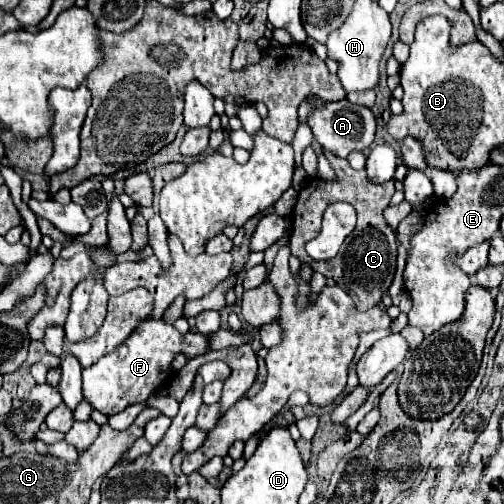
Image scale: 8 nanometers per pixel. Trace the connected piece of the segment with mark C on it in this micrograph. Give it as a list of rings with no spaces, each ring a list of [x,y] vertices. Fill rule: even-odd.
[[[325,151],[327,159],[331,161],[331,167],[337,173],[337,181],[323,181],[319,177],[313,177],[305,183],[305,187],[299,191],[297,205],[293,209],[293,233],[291,233],[291,253],[297,255],[301,261],[309,263],[313,271],[323,273],[325,277],[333,277],[335,283],[343,289],[349,291],[353,297],[355,305],[359,305],[359,311],[367,311],[373,305],[381,301],[383,291],[389,289],[393,275],[395,275],[395,265],[397,265],[397,237],[391,225],[383,219],[383,209],[391,203],[391,197],[395,193],[393,181],[387,183],[371,183],[367,179],[365,171],[353,171],[347,163],[347,159],[337,157],[329,151]],[[337,201],[351,203],[357,211],[357,227],[355,231],[343,241],[343,247],[335,255],[335,259],[327,261],[317,261],[307,255],[305,243],[311,241],[311,237],[317,235],[321,229],[321,219],[328,205]]]

